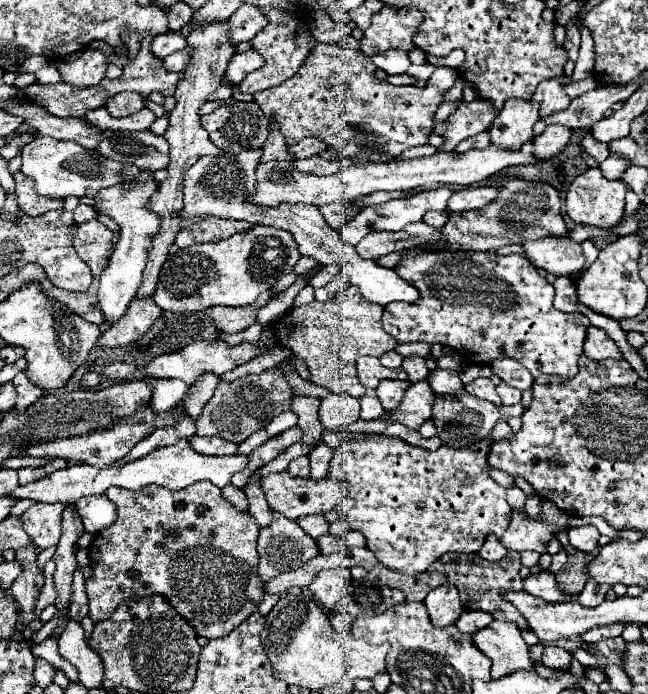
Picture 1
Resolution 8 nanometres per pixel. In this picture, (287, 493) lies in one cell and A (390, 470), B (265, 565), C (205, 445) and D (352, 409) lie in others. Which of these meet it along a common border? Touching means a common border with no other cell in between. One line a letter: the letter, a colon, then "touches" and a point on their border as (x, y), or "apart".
A: touches (342, 487)
B: touches (285, 516)
C: apart
D: apart

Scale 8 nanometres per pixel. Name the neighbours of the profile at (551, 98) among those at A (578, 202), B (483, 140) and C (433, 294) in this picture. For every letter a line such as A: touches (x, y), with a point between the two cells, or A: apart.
A: apart
B: apart
C: apart

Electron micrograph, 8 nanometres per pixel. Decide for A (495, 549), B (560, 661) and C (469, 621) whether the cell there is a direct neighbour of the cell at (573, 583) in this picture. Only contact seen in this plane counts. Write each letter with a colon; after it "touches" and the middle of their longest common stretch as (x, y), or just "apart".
A: apart
B: apart
C: apart

